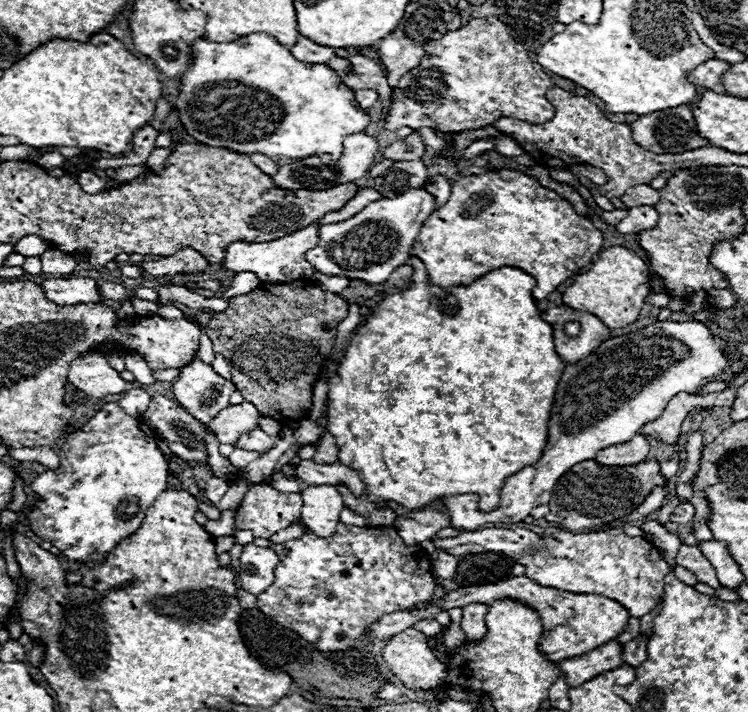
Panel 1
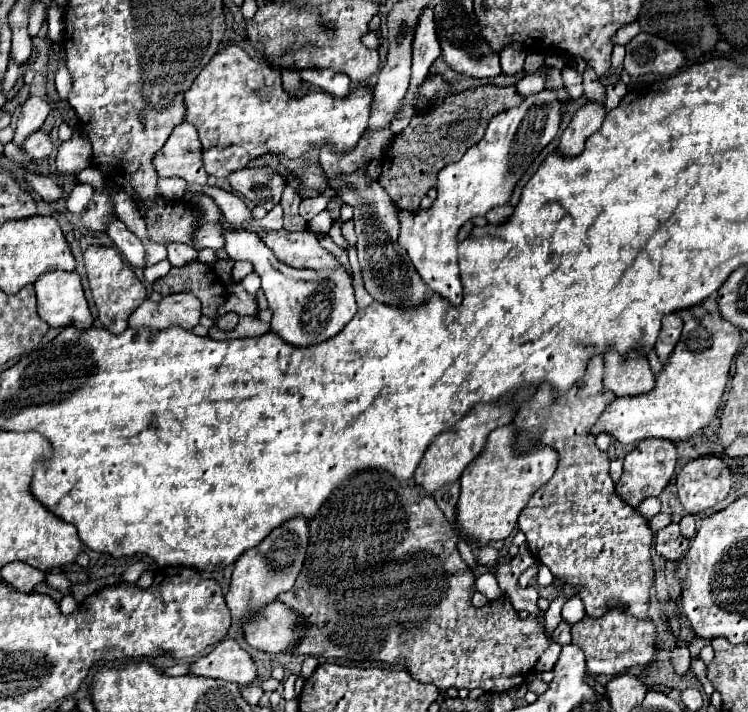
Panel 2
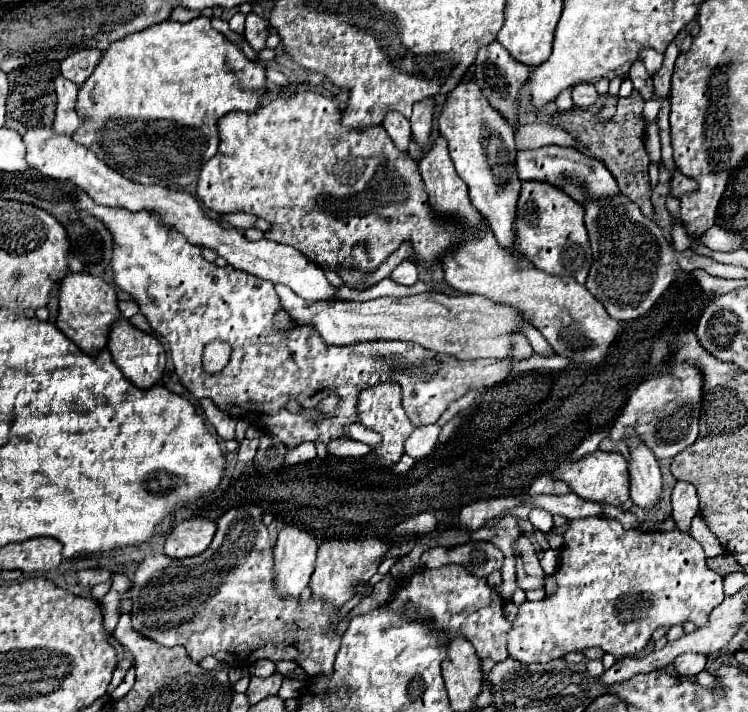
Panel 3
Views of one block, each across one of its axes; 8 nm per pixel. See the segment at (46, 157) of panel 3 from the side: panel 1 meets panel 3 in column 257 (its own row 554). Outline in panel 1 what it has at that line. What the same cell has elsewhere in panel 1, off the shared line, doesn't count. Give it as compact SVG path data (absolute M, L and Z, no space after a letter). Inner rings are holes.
M246 544L240 556L240 564L240 586L250 594L260 594L260 590L268 588L274 582L274 568L278 564L278 556L272 548Z

